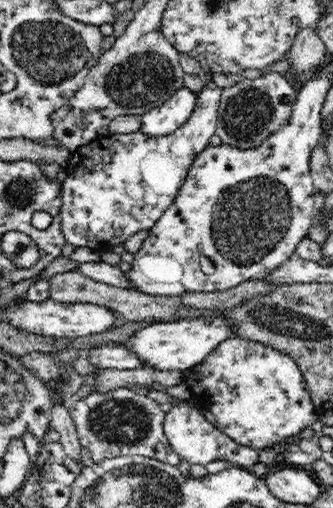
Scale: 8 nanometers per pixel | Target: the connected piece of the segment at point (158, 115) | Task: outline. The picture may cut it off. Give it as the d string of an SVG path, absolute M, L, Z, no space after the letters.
M181 88L164 104L141 115L140 132L151 137L168 136L190 120L197 106L198 94Z

